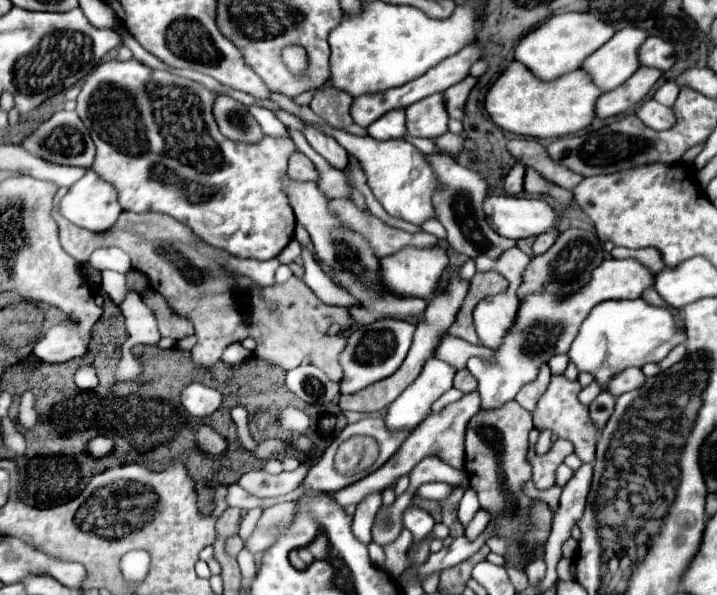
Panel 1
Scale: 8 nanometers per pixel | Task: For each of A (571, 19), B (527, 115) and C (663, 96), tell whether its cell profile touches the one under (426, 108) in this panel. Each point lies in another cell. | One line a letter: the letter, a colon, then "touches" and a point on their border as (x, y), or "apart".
A: apart
B: apart
C: apart

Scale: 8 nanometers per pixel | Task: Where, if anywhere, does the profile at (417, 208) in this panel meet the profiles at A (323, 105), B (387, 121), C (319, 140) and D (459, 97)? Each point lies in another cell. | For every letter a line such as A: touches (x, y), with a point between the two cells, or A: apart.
A: touches (335, 127)
B: touches (384, 140)
C: touches (332, 137)
D: apart

